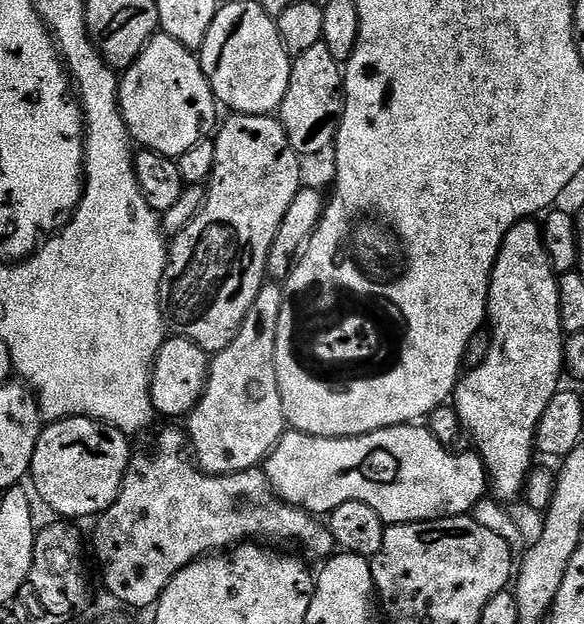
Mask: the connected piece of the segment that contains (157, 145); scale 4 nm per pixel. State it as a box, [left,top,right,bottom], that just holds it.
[120,33,219,157]

